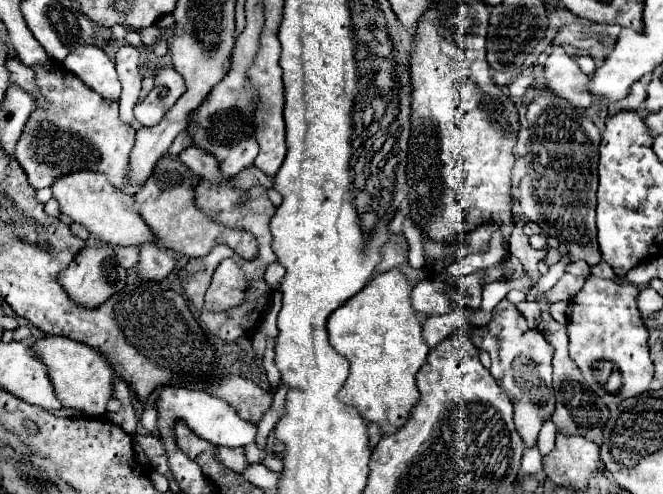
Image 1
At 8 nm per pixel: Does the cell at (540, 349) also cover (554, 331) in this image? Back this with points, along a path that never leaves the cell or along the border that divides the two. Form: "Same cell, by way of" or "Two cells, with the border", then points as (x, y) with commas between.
Two cells, with the border (537, 329), (546, 337), (546, 340), (554, 347), (552, 366), (553, 387), (555, 390), (556, 405), (554, 415), (551, 417), (551, 419)

